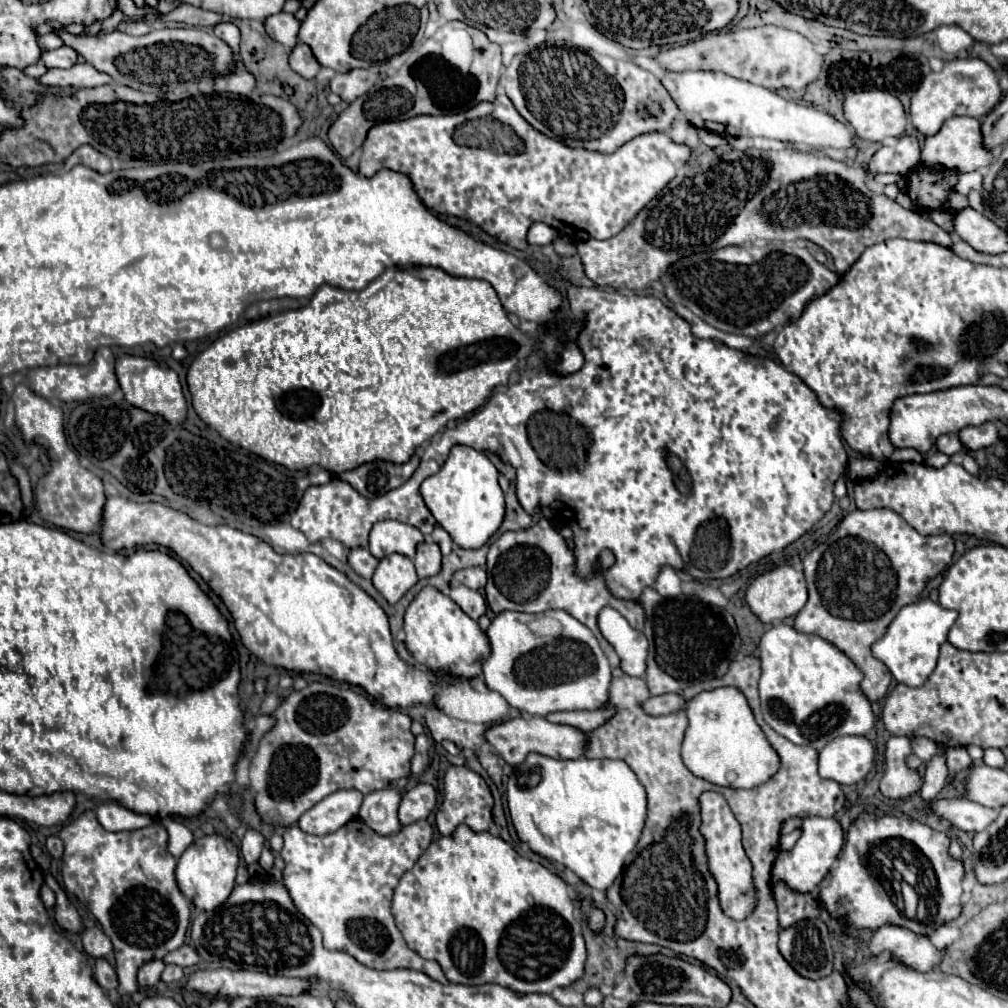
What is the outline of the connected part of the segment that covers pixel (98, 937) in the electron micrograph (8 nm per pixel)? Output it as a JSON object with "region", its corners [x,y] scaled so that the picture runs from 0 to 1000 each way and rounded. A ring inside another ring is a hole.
{"region":[[[91,920],[91,922],[83,922],[81,926],[81,938],[83,943],[95,951],[105,949],[111,943],[111,936],[109,932],[103,928],[103,924],[99,920]]]}

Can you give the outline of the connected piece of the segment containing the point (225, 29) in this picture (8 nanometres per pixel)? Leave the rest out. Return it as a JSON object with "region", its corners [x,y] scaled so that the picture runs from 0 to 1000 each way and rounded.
{"region":[[[216,23],[212,27],[212,35],[216,35],[220,41],[224,41],[232,53],[236,53],[236,43],[238,43],[238,29],[232,23]]]}

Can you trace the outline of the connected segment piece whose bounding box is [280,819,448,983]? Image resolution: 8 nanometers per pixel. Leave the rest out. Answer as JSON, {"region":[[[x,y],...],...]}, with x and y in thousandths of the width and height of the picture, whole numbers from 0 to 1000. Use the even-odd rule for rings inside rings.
{"region":[[[349,813],[341,820],[337,820],[331,826],[325,828],[308,828],[302,826],[296,818],[290,818],[282,826],[282,840],[280,840],[280,852],[284,856],[280,864],[280,874],[294,898],[294,902],[310,916],[313,918],[321,928],[321,939],[327,943],[341,943],[349,947],[353,953],[357,953],[363,959],[369,961],[411,961],[423,965],[427,971],[435,975],[444,975],[440,969],[437,957],[433,953],[419,951],[413,943],[405,941],[397,922],[391,916],[391,910],[387,906],[387,894],[391,880],[395,878],[397,870],[409,862],[413,852],[423,844],[431,830],[431,822],[423,813],[411,814],[407,818],[399,818],[395,828],[375,828],[373,824],[367,824],[359,813]]]}

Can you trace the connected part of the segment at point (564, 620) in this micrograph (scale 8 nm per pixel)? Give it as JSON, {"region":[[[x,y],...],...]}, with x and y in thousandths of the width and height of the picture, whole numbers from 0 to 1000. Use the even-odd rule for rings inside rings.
{"region":[[[498,606],[490,612],[482,624],[486,650],[478,658],[482,680],[494,686],[508,701],[526,709],[542,711],[552,705],[589,705],[601,699],[607,668],[589,628],[562,606],[542,606],[538,610],[556,618],[552,632],[532,632],[526,626],[524,616],[536,614],[536,610]]]}

